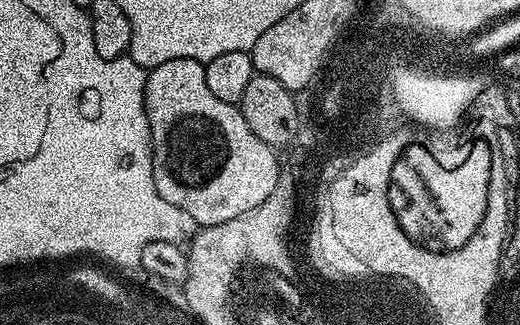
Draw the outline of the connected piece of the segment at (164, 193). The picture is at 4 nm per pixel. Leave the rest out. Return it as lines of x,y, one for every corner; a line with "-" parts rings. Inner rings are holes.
173,58
169,62
161,62
161,66
150,69
147,74
147,85
145,86
145,110
147,111
147,121
151,131
151,153
153,154
153,182
157,186
157,192
165,202
173,202
173,206
181,206
189,218
193,218
196,225
206,226
217,222
229,222
229,218
237,218
237,214
245,214
245,210
253,210
273,194
277,186
278,171
276,169
276,156
269,144
261,142
253,130
249,130
249,122
239,112
238,107
229,102
221,102
213,90
209,90
207,81
207,69
204,61
193,58

